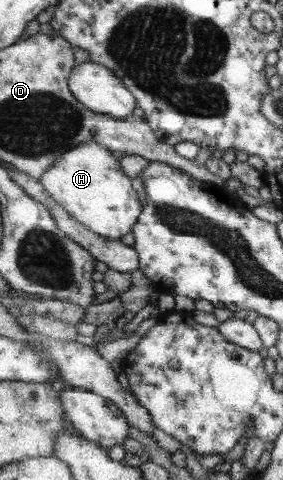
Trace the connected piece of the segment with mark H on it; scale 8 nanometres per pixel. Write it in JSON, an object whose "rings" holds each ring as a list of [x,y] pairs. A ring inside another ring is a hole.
{"rings":[[[84,142],[62,154],[40,178],[46,190],[86,228],[96,234],[122,240],[133,232],[146,202],[134,188],[134,179],[124,174],[120,155],[100,142]]]}

